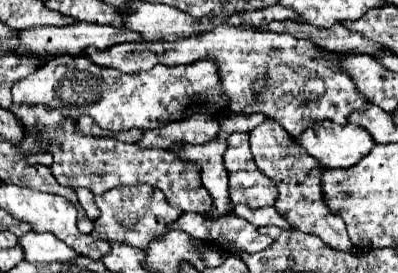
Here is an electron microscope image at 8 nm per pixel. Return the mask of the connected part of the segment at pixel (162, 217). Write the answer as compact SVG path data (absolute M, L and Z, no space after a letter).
M151 185L111 189L103 195L97 195L95 203L101 209L101 217L95 221L95 229L91 231L93 239L101 239L101 241L109 241L109 243L125 243L125 245L137 247L141 251L145 251L145 247L149 247L149 241L161 239L169 231L169 225L175 223L183 213L183 211L177 211L175 207L171 207L167 203L165 195Z

